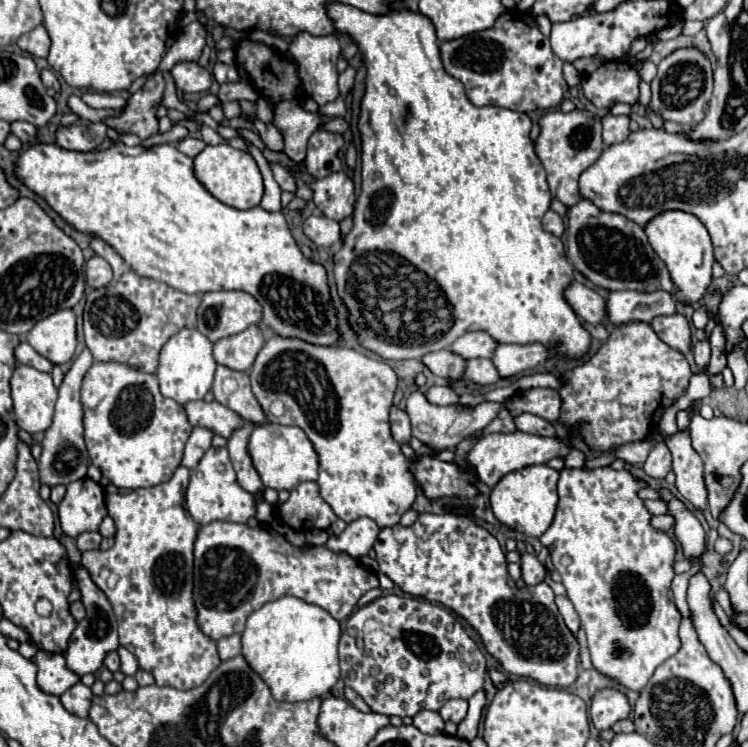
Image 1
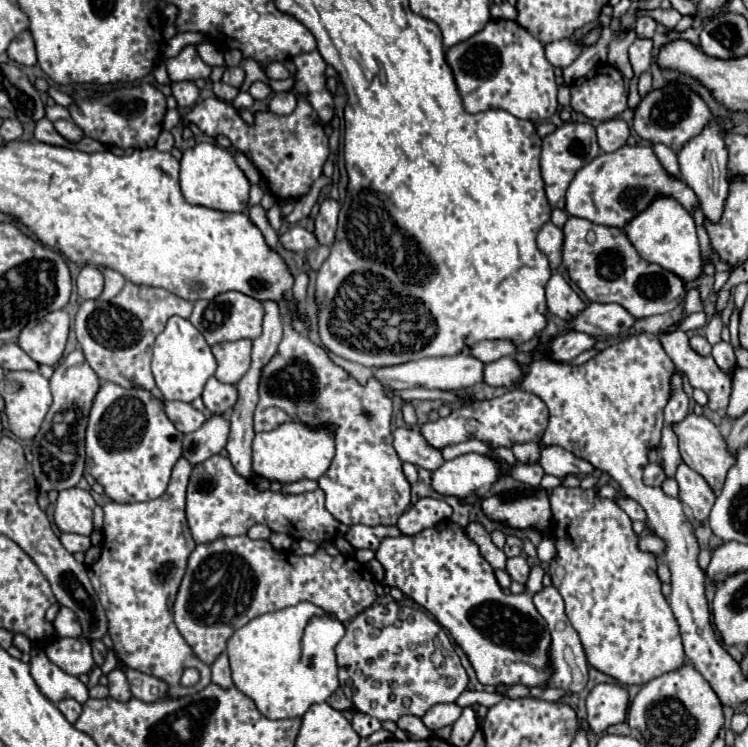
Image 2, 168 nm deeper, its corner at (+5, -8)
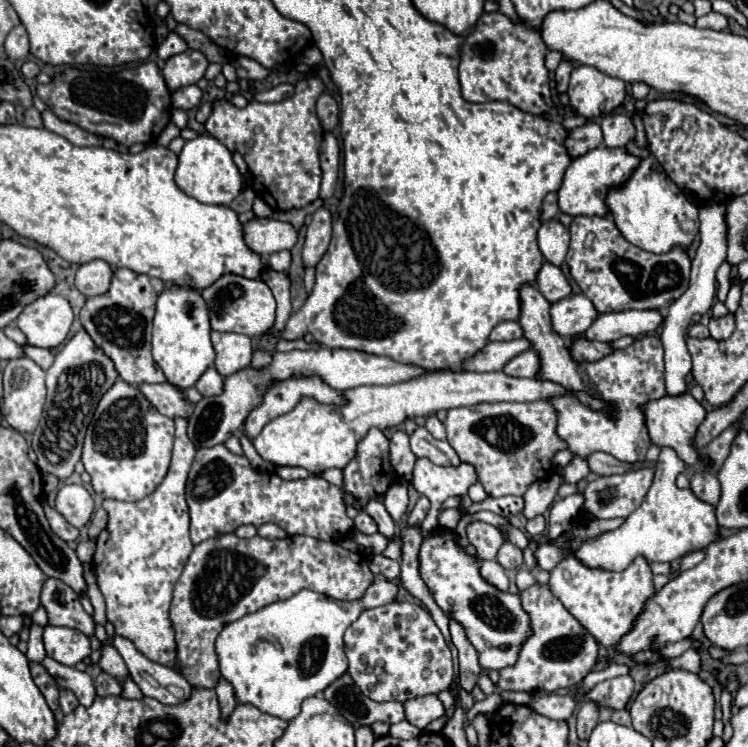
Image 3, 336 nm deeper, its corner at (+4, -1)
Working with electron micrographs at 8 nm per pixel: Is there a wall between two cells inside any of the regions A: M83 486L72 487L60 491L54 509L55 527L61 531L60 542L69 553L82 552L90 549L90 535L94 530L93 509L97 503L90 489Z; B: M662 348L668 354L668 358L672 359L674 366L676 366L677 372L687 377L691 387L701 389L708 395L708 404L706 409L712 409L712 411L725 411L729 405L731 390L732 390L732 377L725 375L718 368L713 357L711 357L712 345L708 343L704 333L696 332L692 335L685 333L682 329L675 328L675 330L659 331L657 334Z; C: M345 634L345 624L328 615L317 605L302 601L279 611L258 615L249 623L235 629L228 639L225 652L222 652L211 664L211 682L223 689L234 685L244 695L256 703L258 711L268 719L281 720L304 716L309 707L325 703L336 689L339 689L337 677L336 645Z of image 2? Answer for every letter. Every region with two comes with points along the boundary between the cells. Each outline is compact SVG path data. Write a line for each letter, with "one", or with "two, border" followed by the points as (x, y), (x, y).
A: two, border (61, 533), (71, 532), (88, 536)
B: two, border (690, 335), (688, 338), (689, 345), (702, 356), (710, 356)
C: two, border (224, 652), (227, 654), (233, 684)

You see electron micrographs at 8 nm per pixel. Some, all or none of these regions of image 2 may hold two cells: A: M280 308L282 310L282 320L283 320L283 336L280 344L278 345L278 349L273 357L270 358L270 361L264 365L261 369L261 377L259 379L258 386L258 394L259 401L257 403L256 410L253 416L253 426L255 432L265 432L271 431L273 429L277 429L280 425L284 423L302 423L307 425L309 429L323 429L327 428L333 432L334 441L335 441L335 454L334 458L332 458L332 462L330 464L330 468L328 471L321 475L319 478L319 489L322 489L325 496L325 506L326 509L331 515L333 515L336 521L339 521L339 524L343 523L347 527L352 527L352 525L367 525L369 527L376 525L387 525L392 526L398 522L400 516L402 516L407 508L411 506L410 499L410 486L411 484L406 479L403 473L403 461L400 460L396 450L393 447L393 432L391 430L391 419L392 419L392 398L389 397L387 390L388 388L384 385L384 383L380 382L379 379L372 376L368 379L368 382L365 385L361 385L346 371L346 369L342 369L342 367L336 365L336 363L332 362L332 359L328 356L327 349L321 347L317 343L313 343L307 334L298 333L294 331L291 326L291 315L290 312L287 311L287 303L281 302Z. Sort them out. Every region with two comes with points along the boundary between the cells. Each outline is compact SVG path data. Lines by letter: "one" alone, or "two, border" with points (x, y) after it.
A: one

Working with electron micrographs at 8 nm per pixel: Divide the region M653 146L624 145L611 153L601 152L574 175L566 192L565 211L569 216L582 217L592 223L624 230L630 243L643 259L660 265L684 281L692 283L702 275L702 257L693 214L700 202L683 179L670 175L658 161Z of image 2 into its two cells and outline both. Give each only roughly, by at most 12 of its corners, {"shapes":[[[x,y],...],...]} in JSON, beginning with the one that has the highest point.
{"shapes":[[[653,146],[601,152],[574,175],[565,211],[623,229],[656,199],[700,207]],[[661,197],[623,230],[684,283],[703,273],[692,216]]]}

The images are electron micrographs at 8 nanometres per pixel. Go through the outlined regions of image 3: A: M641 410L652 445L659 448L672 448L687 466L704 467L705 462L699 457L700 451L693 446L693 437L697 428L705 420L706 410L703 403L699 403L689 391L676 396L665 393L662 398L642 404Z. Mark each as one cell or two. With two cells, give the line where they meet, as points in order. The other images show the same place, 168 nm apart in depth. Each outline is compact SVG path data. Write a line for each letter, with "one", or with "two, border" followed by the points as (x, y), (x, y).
A: one

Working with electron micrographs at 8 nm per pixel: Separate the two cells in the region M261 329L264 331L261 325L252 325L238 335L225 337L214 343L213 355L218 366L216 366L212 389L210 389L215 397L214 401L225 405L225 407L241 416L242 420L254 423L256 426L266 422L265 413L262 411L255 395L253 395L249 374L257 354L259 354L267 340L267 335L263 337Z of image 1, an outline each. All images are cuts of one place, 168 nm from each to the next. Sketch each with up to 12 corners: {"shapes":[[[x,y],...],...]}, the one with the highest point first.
{"shapes":[[[261,325],[213,345],[216,363],[250,372],[266,343]],[[216,366],[214,401],[256,426],[266,422],[248,372]]]}

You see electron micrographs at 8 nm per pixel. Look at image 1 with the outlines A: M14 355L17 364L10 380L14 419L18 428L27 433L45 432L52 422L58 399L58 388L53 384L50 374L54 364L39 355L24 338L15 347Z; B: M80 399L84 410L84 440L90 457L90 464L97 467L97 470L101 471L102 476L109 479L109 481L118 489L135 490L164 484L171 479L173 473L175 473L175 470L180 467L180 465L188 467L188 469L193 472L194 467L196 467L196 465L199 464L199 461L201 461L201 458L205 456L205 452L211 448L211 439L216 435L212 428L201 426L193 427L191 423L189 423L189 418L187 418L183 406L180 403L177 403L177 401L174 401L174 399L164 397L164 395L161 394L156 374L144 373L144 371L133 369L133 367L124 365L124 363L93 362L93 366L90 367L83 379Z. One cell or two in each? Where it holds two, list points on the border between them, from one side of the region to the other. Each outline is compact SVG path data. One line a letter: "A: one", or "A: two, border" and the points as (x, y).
A: two, border (17, 363), (29, 364), (38, 370), (49, 373)
B: two, border (193, 427), (183, 447), (181, 464)

